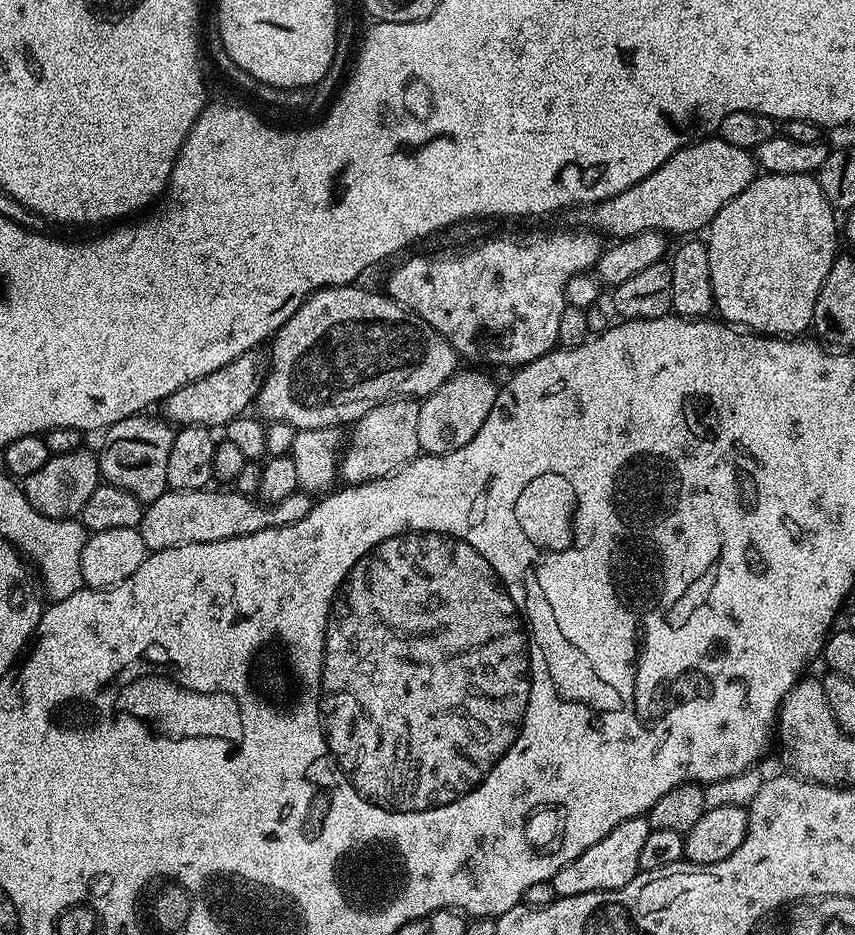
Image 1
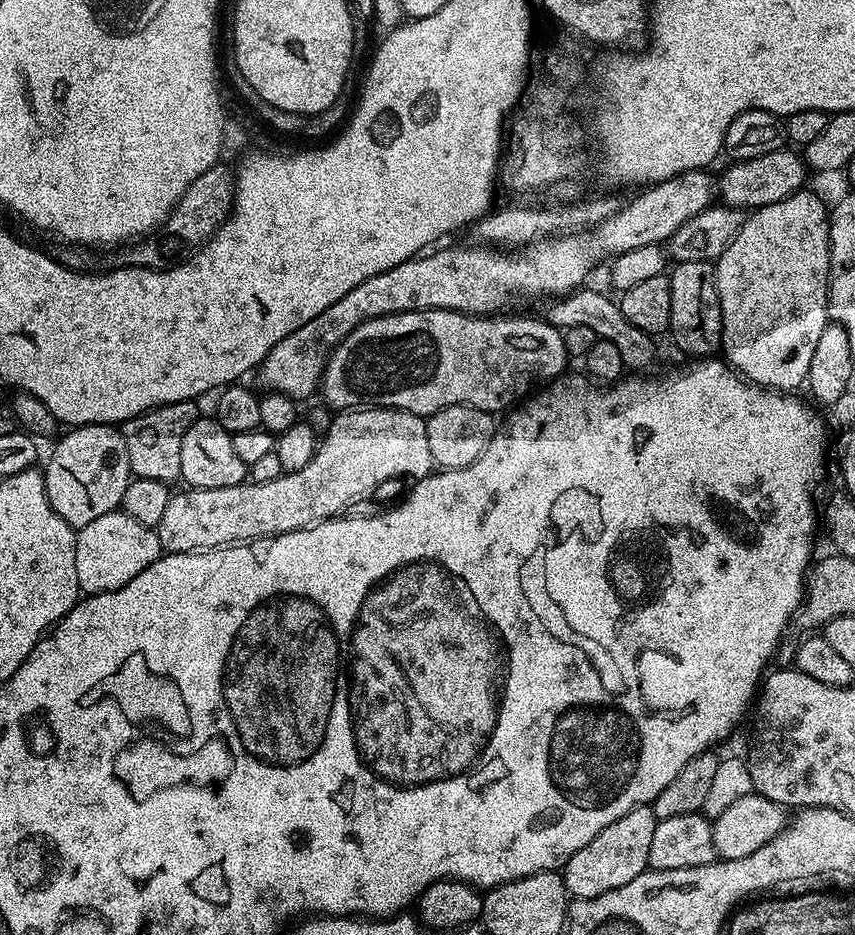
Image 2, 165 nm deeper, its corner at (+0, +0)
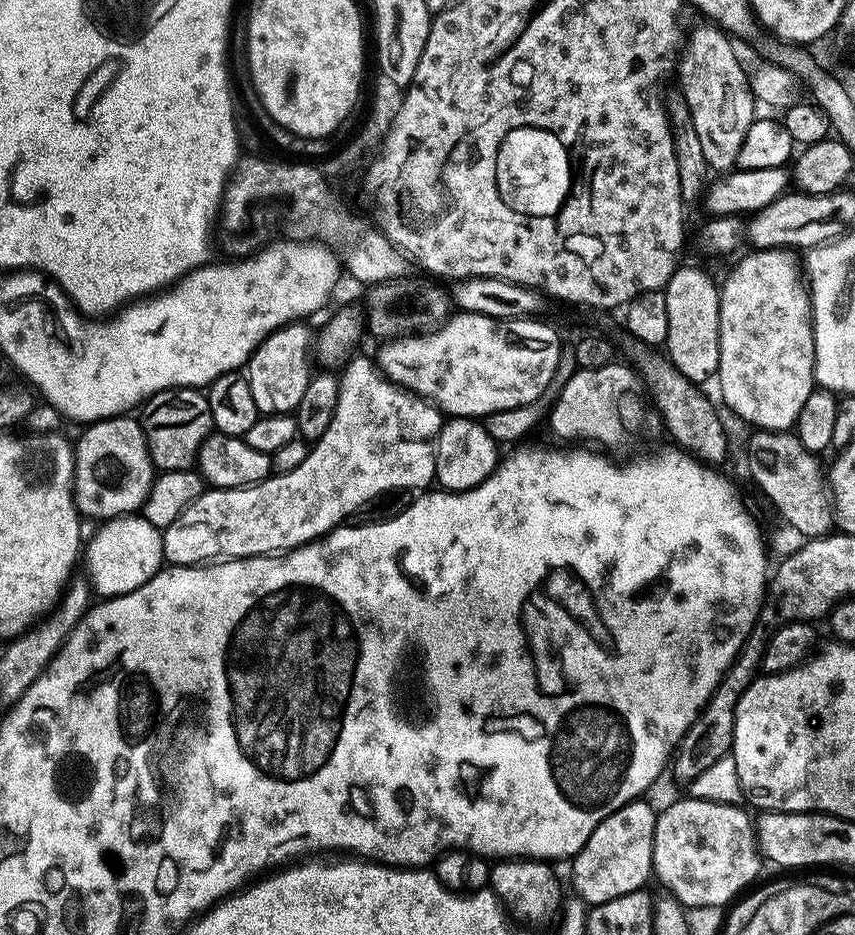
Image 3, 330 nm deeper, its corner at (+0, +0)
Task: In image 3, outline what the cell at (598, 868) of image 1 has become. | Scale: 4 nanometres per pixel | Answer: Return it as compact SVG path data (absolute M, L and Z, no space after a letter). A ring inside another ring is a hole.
M644 798L632 800L626 806L614 810L614 814L610 814L592 831L590 838L586 838L586 846L582 846L580 853L571 861L572 884L577 892L575 895L585 905L610 902L614 898L622 898L622 894L641 891L645 887L644 883L653 879L654 826L658 812L646 801Z

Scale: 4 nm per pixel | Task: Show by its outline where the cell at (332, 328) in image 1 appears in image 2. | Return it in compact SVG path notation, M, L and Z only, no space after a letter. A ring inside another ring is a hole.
M426 308L419 312L393 312L390 316L379 316L373 320L364 320L357 328L350 330L350 334L346 334L346 338L340 345L332 349L328 363L324 365L324 375L320 378L319 387L322 396L324 392L323 403L333 410L355 410L365 406L398 408L401 412L412 412L416 416L425 418L433 416L435 412L446 406L454 406L455 404L469 404L478 410L486 410L493 414L503 413L509 406L515 405L518 398L527 397L537 386L557 379L565 371L564 363L569 363L570 360L564 345L563 331L548 323L547 319L527 320L524 316L504 315L470 316L463 312L451 312L441 308Z

